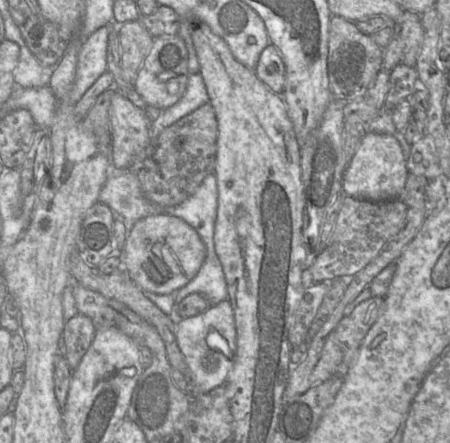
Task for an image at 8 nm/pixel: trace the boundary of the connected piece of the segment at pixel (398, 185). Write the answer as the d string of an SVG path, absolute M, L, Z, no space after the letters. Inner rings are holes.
M368 132L345 170L343 193L374 202L397 199L404 190L408 175L406 158L398 140L392 135Z

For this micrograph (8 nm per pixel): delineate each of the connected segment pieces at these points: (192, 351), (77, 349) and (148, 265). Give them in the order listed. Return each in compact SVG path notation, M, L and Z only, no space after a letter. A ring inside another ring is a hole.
M223 300L202 313L177 321L177 342L189 368L188 394L192 399L224 385L237 349L237 331L230 301Z
M78 313L65 322L60 339L60 351L72 370L75 370L87 352L96 333L92 320Z
M168 213L149 215L131 228L120 253L121 265L143 291L174 294L199 272L206 246L196 230L183 219Z

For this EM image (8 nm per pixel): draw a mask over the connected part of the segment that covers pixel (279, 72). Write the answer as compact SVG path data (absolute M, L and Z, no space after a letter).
M269 43L262 51L254 71L273 92L282 94L285 66L279 51L272 43Z

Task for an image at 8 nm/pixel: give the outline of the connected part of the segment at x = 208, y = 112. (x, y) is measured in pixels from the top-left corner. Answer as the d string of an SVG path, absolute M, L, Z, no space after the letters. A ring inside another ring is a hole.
M210 102L200 106L153 138L137 174L144 196L162 208L185 201L204 178L214 174L218 122Z

